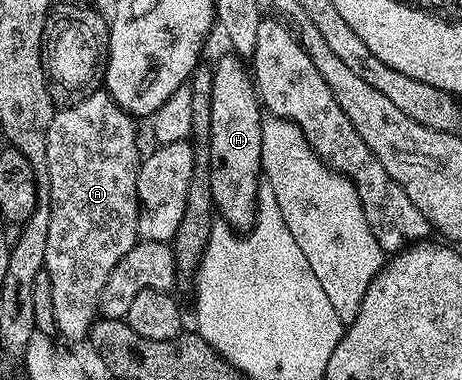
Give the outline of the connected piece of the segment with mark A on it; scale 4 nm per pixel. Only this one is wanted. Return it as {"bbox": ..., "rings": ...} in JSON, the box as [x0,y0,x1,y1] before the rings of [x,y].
{"bbox":[45,91,141,341],"rings":[[[97,91],[89,95],[81,103],[70,107],[63,107],[56,112],[55,118],[49,123],[47,136],[47,174],[49,175],[49,195],[51,196],[51,214],[49,215],[49,243],[45,243],[45,271],[49,275],[49,283],[53,291],[53,319],[58,336],[67,341],[79,341],[91,332],[91,325],[97,320],[99,313],[99,296],[109,279],[113,275],[113,267],[125,259],[125,255],[140,240],[139,236],[139,196],[137,195],[137,175],[141,164],[139,141],[135,138],[136,118],[126,113],[120,105],[109,103],[106,92]]]}

